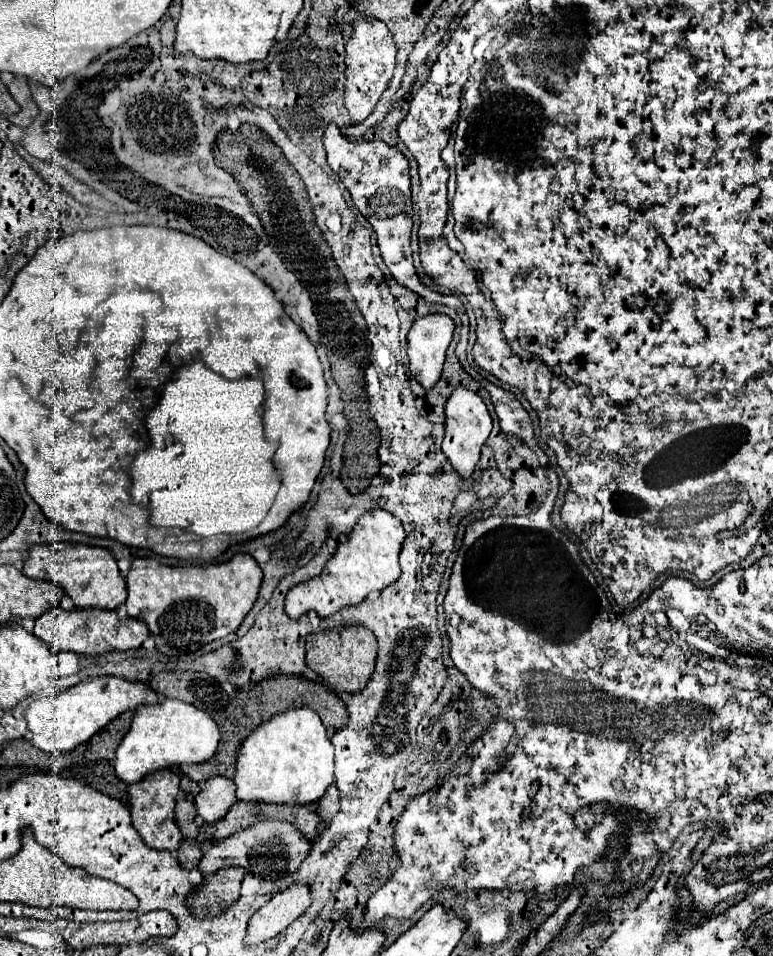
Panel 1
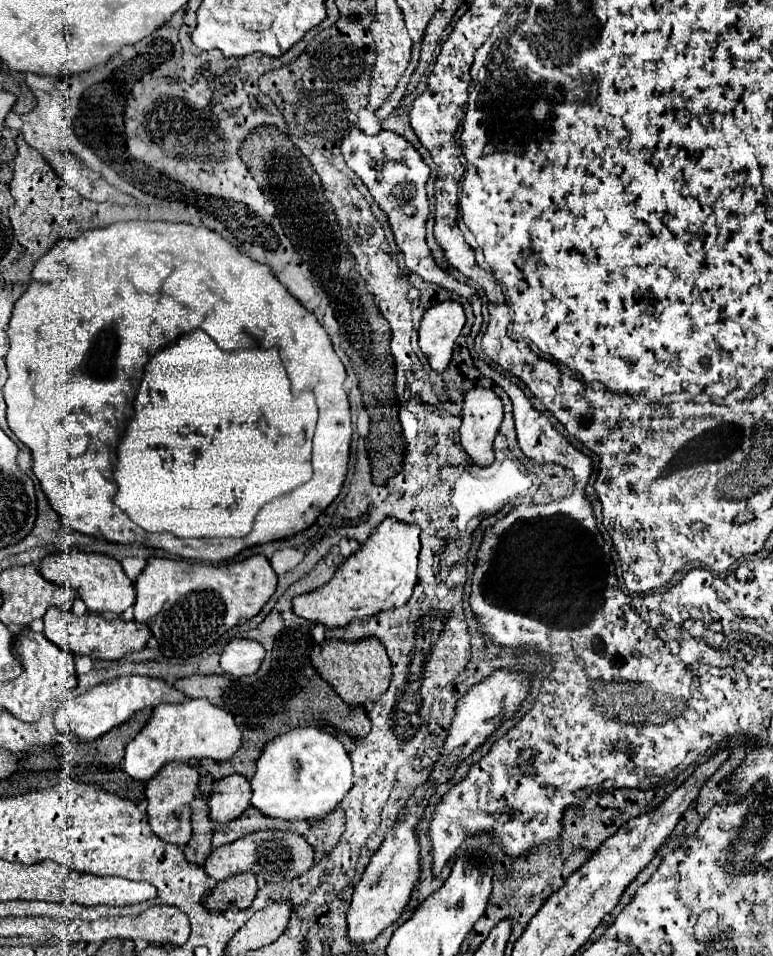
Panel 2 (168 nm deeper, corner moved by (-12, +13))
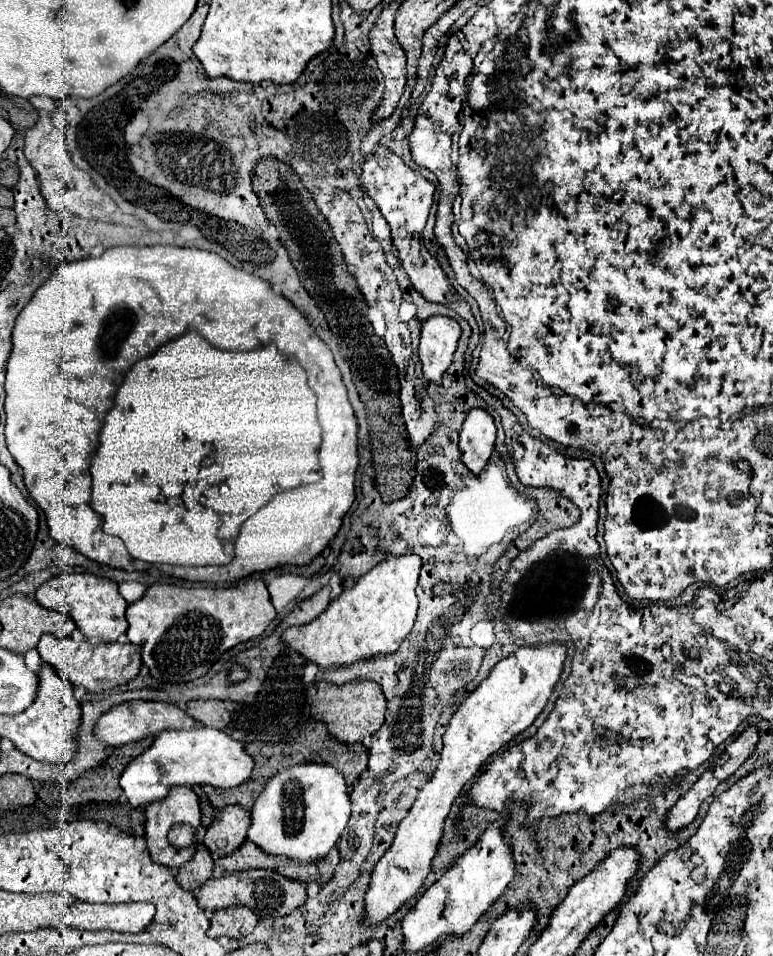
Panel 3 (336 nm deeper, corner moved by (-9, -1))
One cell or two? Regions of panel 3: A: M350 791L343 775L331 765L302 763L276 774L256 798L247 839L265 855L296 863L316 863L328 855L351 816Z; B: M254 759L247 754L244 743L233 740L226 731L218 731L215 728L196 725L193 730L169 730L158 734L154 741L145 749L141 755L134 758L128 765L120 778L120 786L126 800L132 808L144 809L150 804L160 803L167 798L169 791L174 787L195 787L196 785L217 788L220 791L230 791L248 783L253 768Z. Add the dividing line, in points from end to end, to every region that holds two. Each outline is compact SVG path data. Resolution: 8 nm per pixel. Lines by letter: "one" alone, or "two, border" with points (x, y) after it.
A: one
B: one

